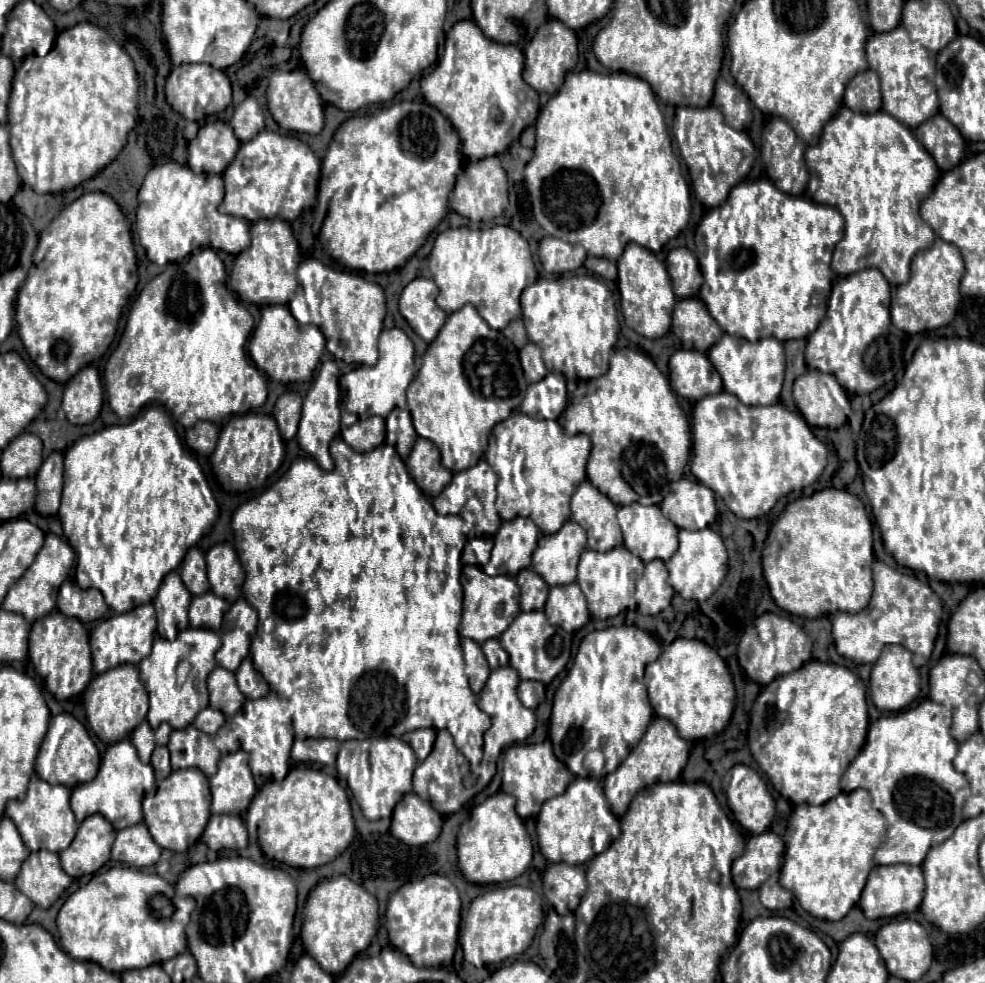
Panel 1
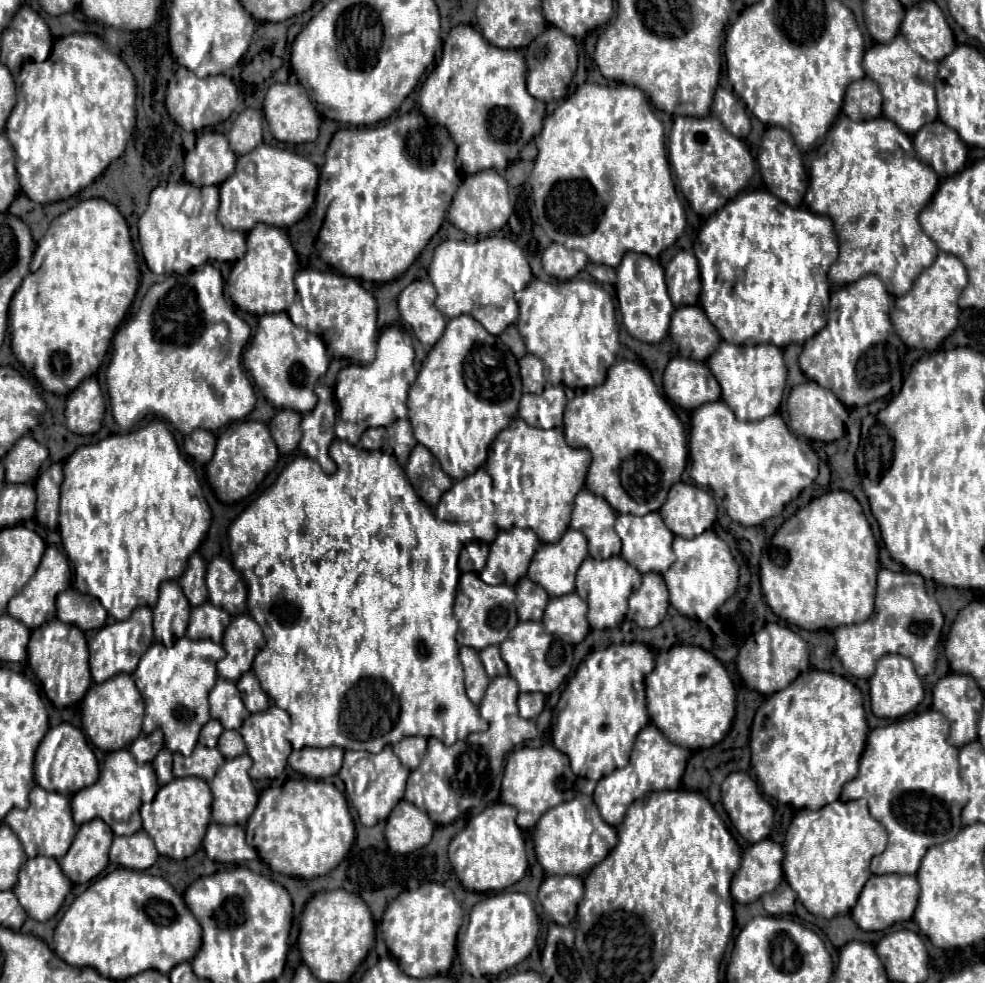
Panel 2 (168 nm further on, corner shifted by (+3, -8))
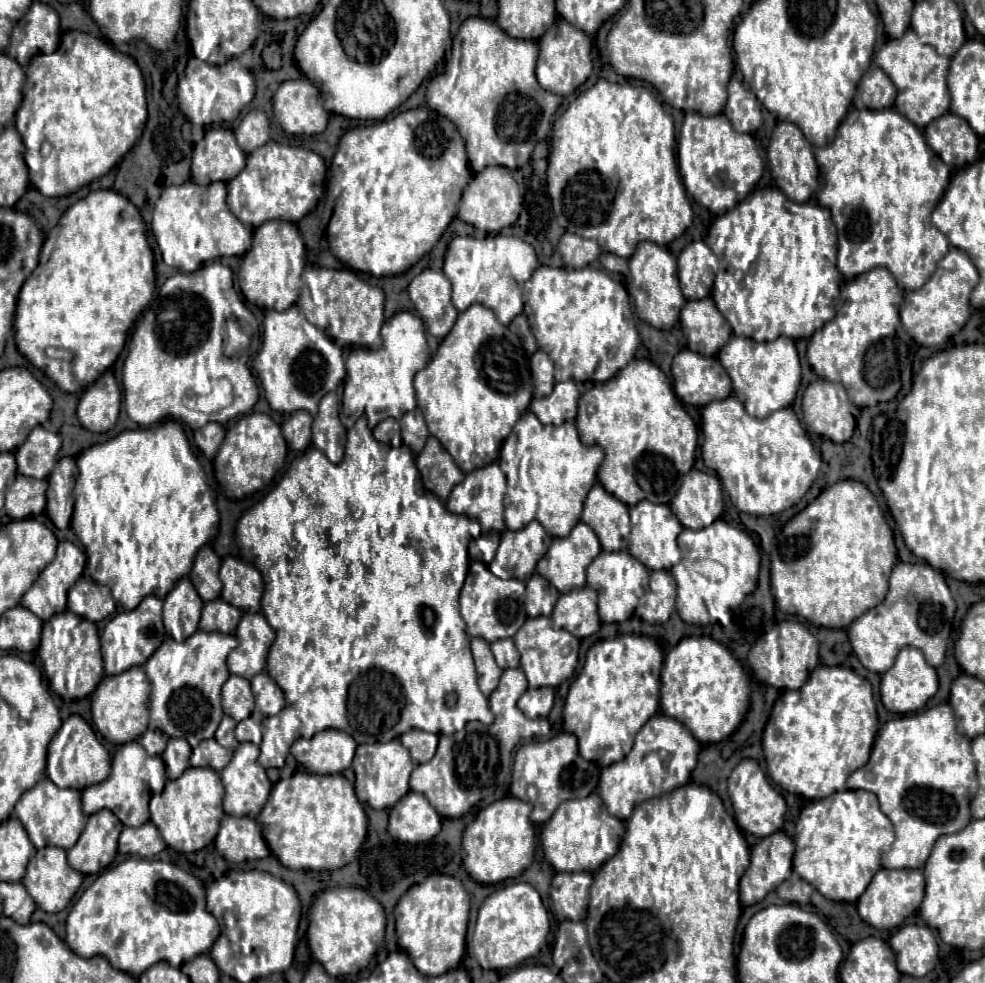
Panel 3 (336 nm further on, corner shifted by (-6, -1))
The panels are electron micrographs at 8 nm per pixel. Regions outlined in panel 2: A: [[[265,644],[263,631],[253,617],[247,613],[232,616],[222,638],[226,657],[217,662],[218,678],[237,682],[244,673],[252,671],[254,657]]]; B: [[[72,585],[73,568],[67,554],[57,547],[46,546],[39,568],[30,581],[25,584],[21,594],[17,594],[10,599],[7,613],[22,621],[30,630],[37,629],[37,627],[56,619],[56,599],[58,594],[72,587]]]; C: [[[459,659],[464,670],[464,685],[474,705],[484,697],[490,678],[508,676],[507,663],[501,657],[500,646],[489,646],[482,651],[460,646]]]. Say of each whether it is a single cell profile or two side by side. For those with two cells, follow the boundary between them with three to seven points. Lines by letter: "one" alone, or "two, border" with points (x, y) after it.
A: one
B: one
C: two, border (478, 651), (479, 660), (484, 667), (484, 671), (490, 677)

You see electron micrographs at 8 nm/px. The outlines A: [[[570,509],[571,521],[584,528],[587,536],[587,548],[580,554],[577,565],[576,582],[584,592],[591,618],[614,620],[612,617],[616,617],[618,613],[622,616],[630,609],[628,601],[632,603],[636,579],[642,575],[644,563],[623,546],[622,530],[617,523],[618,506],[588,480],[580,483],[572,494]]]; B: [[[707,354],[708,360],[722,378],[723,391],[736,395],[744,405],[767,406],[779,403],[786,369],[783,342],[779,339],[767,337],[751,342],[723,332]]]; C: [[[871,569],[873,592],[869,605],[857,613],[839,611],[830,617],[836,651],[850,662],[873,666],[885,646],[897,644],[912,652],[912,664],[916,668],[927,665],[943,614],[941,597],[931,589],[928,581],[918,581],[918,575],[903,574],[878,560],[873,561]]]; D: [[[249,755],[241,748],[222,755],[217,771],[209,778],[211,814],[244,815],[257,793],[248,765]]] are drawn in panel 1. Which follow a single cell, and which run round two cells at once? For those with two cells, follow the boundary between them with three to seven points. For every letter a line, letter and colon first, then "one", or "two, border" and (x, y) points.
A: two, border (622, 546), (614, 546), (604, 551), (587, 548)
B: one
C: one
D: one

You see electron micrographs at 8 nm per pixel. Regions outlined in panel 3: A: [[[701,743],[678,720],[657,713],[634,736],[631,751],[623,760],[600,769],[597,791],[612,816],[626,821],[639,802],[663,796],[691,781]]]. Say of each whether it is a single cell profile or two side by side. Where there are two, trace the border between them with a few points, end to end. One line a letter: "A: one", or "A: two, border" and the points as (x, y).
A: one

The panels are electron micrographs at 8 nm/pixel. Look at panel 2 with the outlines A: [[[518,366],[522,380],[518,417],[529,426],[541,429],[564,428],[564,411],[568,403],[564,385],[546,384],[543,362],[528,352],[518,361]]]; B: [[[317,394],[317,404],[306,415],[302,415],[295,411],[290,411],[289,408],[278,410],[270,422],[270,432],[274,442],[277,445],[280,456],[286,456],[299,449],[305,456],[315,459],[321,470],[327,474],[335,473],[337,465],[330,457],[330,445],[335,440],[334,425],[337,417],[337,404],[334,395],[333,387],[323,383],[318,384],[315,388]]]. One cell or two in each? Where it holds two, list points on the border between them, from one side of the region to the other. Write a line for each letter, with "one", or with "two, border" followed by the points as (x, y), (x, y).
A: two, border (546, 384), (541, 392), (526, 392), (522, 394)
B: two, border (302, 415), (299, 423), (301, 436), (297, 448)

